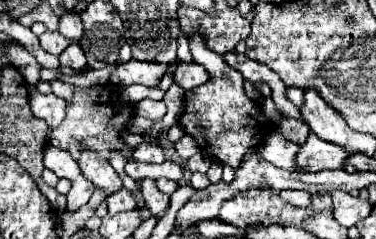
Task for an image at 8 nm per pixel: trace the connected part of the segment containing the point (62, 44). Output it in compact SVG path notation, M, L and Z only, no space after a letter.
M46 31L46 33L40 35L40 45L42 45L42 49L44 49L46 53L56 55L56 57L60 57L60 53L68 47L68 43L70 43L70 41L66 41L66 37L62 37L60 33L50 33L50 31Z

